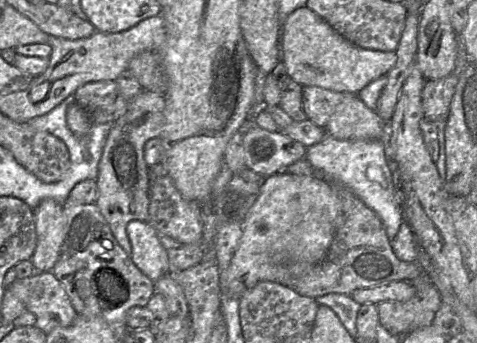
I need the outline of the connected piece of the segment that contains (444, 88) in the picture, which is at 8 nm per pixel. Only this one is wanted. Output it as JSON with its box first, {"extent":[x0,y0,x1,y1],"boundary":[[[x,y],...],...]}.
{"extent":[422,74,460,121],"boundary":[[[460,74],[426,80],[422,90],[424,116],[431,121],[447,119]]]}

